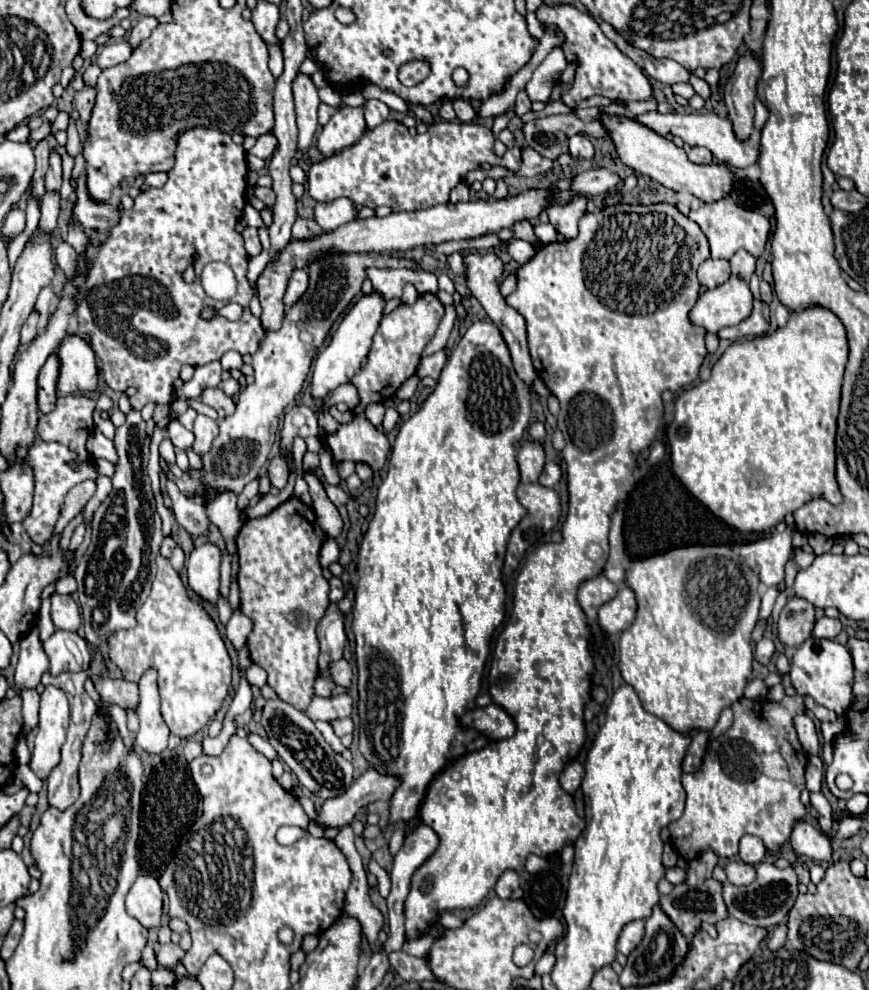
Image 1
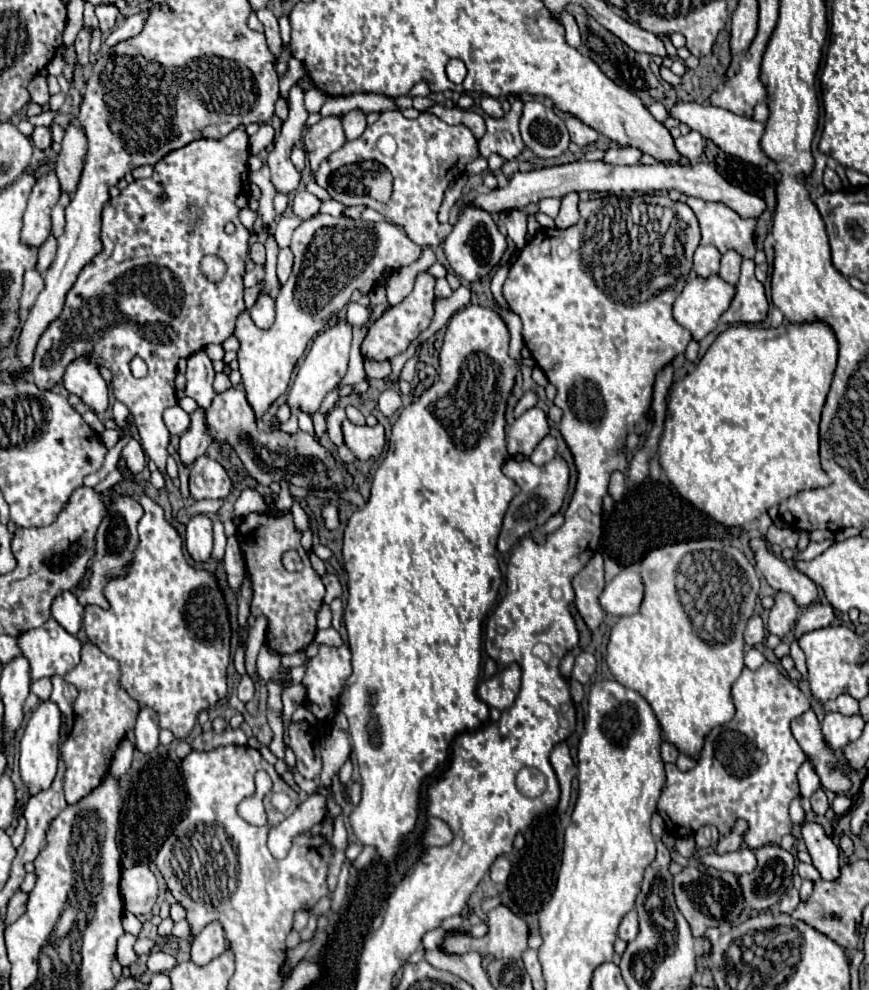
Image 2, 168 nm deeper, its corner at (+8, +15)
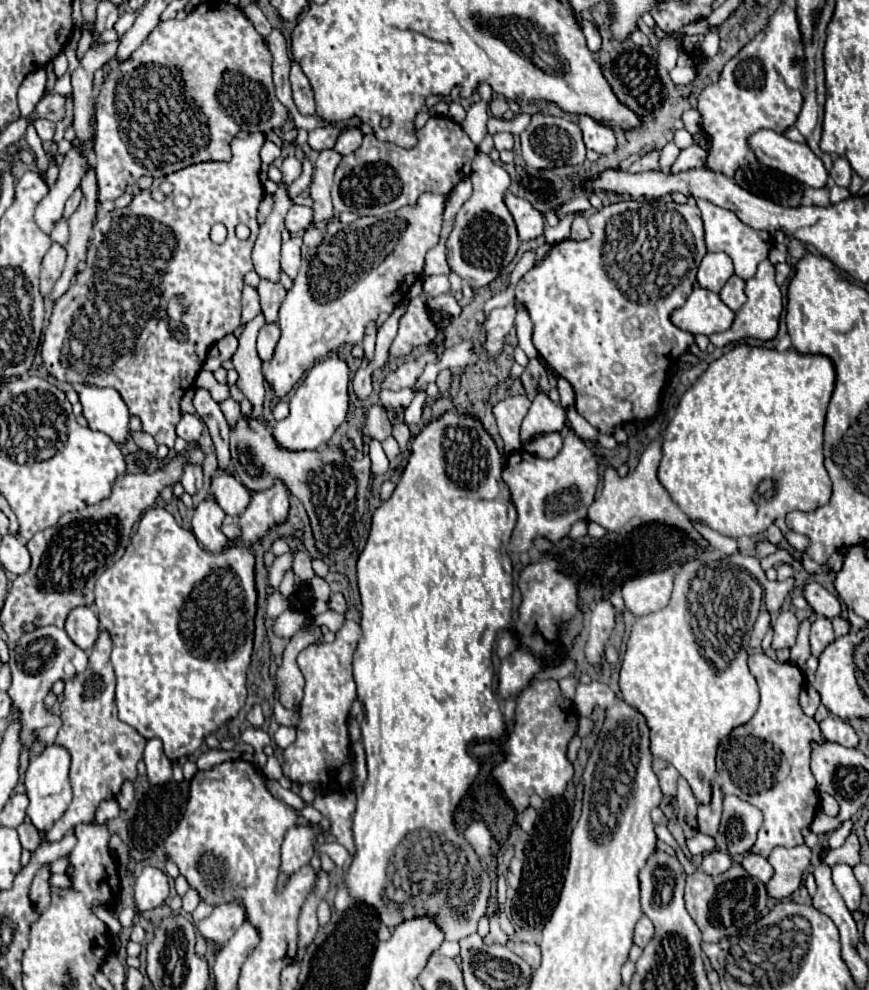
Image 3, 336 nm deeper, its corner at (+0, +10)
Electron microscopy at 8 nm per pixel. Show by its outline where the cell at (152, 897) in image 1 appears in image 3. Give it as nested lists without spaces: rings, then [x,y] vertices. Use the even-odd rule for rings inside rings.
[[[144,867],[142,873],[136,877],[134,885],[134,905],[140,913],[150,911],[154,907],[164,905],[170,895],[168,877],[156,867]]]

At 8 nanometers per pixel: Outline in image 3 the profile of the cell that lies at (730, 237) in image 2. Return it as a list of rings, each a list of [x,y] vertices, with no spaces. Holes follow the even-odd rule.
[[[698,199],[698,207],[702,211],[704,231],[706,231],[706,247],[708,251],[722,251],[734,261],[736,275],[742,279],[750,279],[756,273],[756,265],[768,257],[772,247],[772,239],[766,231],[754,231],[752,227],[744,225],[732,211],[722,209],[706,199]]]

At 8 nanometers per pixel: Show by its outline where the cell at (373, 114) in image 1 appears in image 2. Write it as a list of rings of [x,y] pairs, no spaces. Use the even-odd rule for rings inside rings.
[[[352,110],[342,118],[342,128],[344,128],[344,136],[346,140],[356,140],[362,136],[364,128],[366,128],[366,114],[360,110]]]

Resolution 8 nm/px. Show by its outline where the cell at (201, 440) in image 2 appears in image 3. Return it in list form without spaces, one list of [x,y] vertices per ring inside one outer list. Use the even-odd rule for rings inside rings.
[[[186,465],[186,473],[182,475],[182,481],[184,485],[184,491],[194,495],[202,485],[204,485],[204,473],[202,473],[202,467],[200,465]]]

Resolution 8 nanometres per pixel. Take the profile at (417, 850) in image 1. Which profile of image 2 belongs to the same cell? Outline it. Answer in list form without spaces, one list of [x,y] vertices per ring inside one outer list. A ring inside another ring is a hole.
[[[428,818],[426,834],[424,834],[424,844],[426,846],[446,846],[454,838],[450,826],[442,822],[440,818]]]

